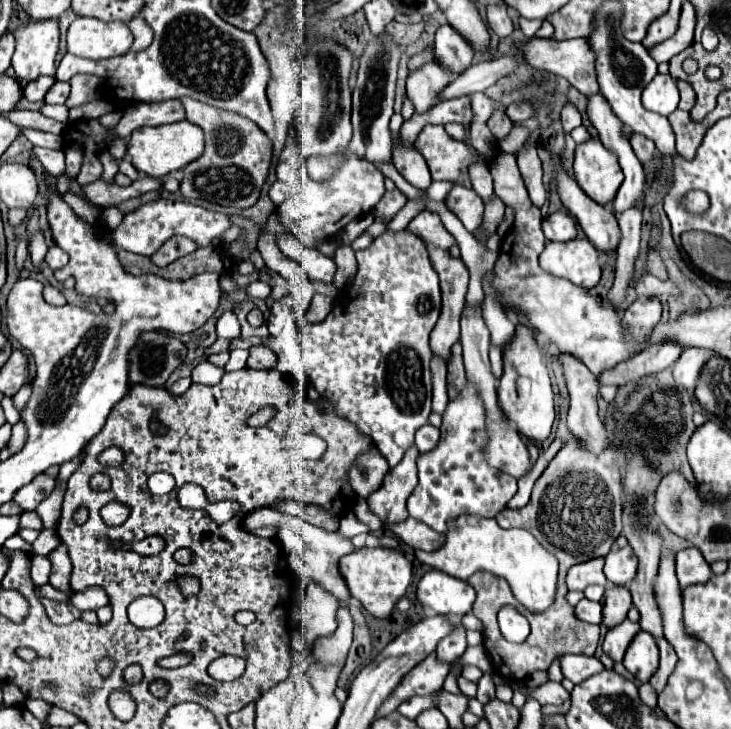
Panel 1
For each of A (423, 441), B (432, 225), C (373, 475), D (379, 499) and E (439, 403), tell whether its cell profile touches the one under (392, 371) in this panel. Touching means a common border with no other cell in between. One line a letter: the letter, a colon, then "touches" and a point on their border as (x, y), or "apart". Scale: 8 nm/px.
A: touches (416, 432)
B: touches (416, 236)
C: touches (382, 455)
D: touches (403, 457)
E: touches (432, 384)

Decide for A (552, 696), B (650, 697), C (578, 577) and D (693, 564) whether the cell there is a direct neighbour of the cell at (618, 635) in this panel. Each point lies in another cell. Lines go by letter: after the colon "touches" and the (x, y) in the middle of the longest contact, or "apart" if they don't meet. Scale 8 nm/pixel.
A: apart
B: apart
C: apart
D: apart

